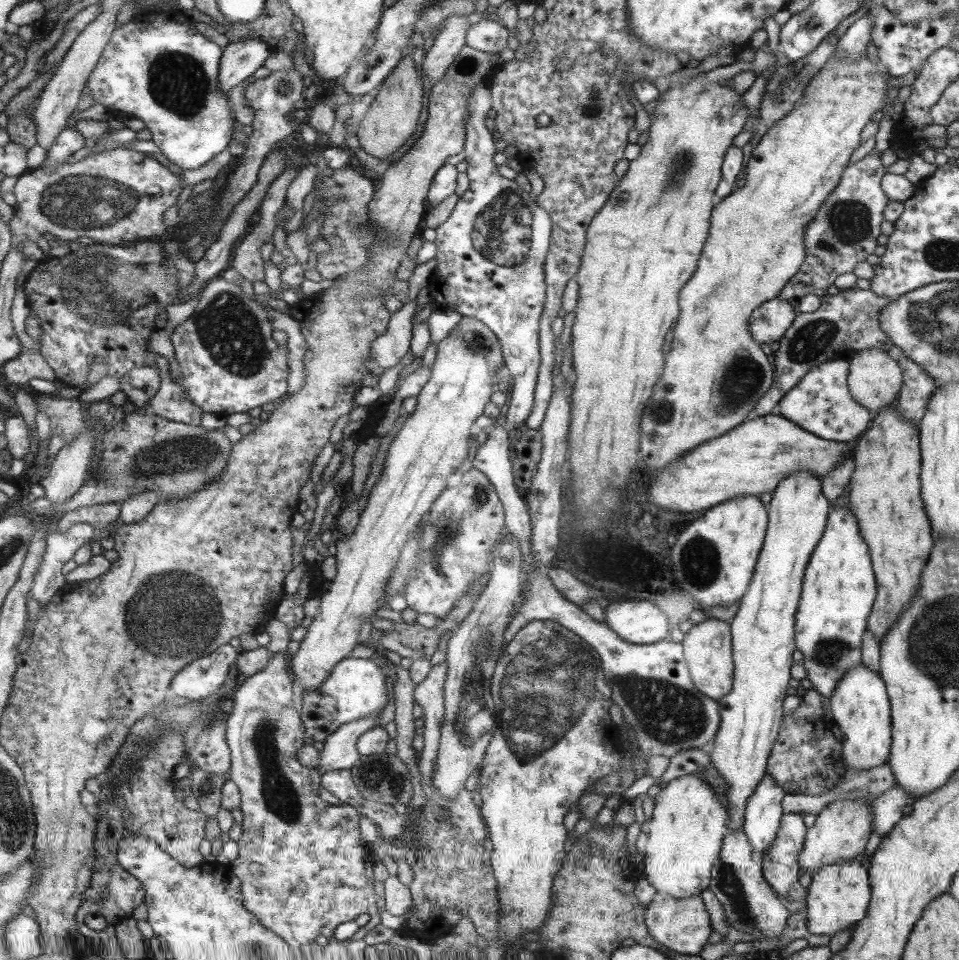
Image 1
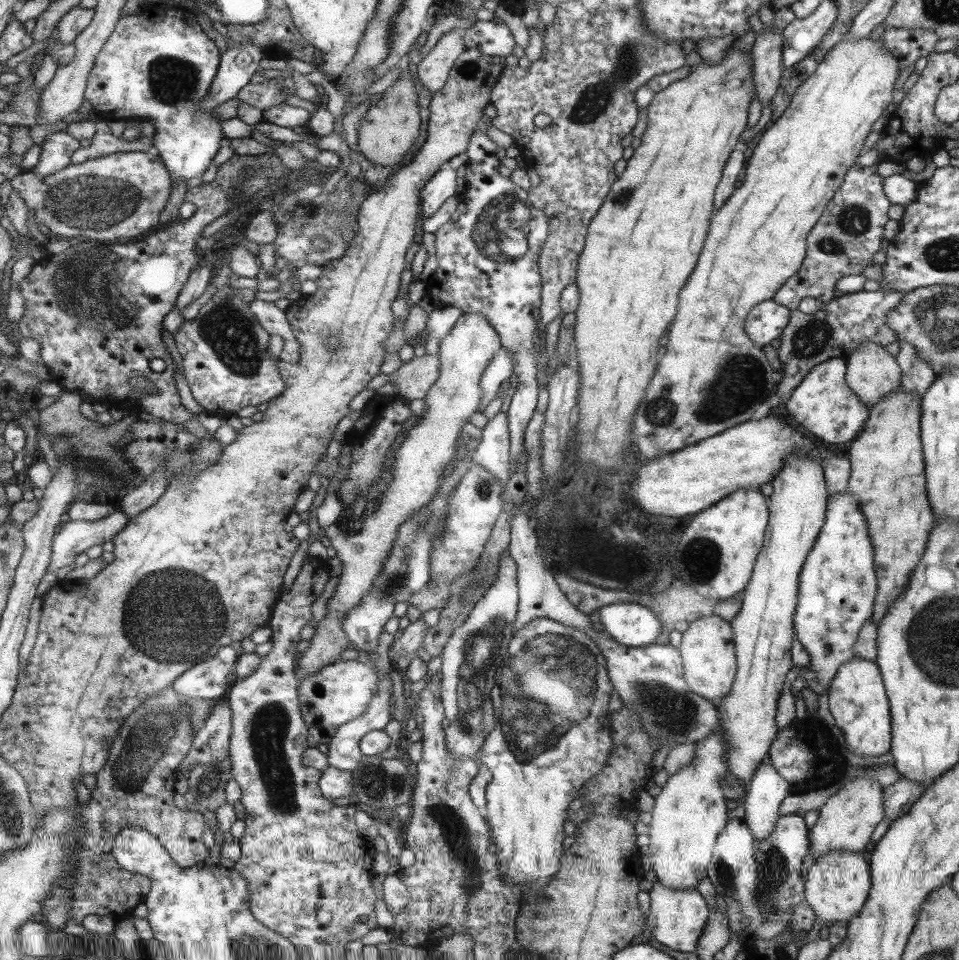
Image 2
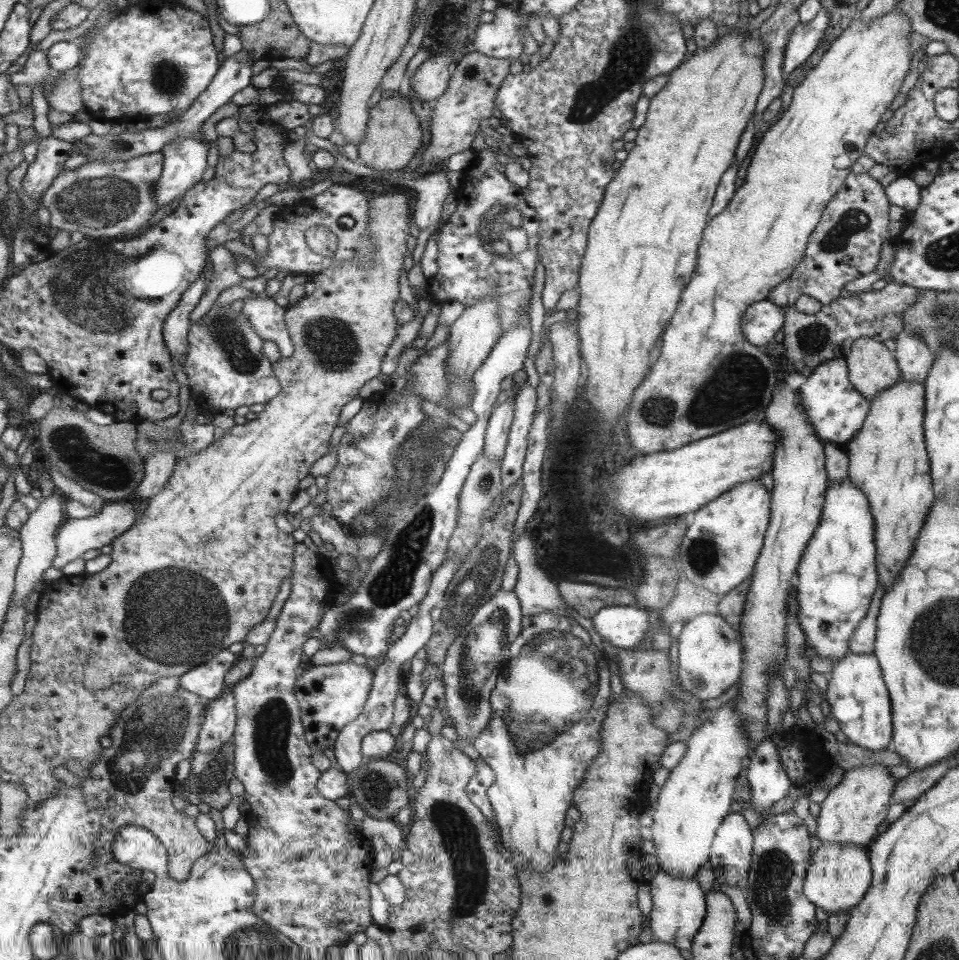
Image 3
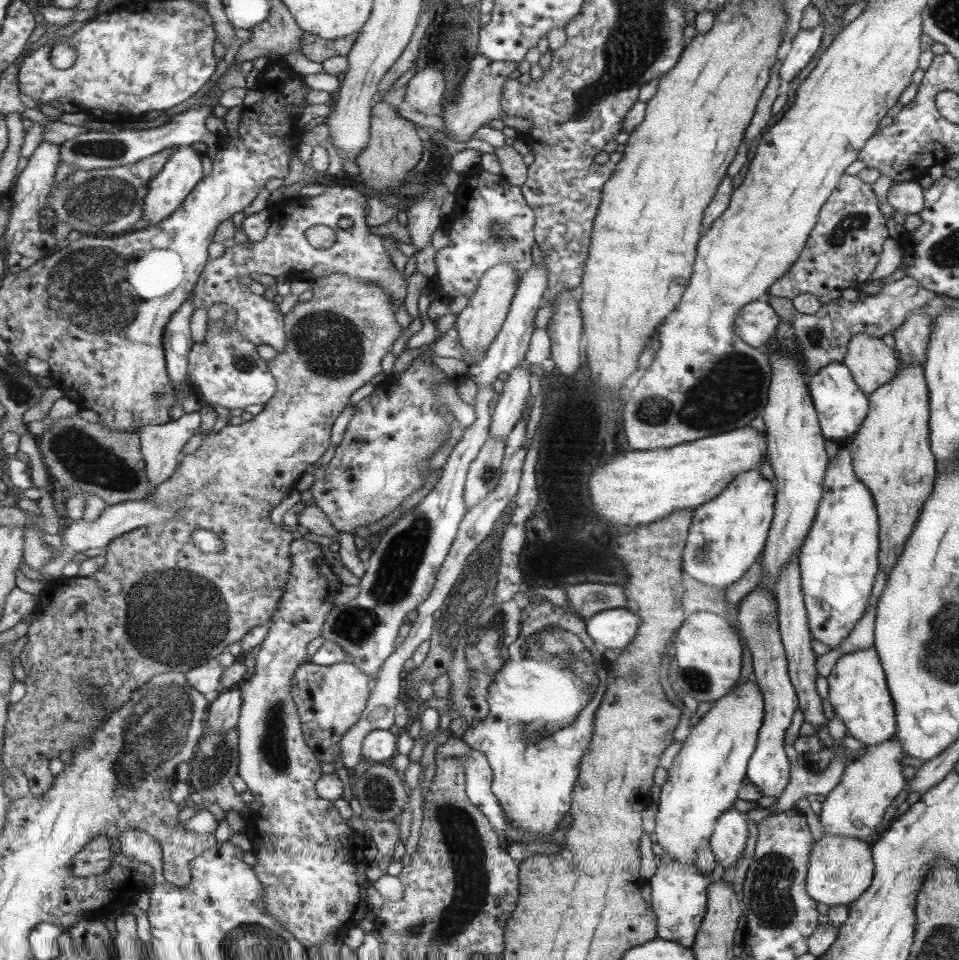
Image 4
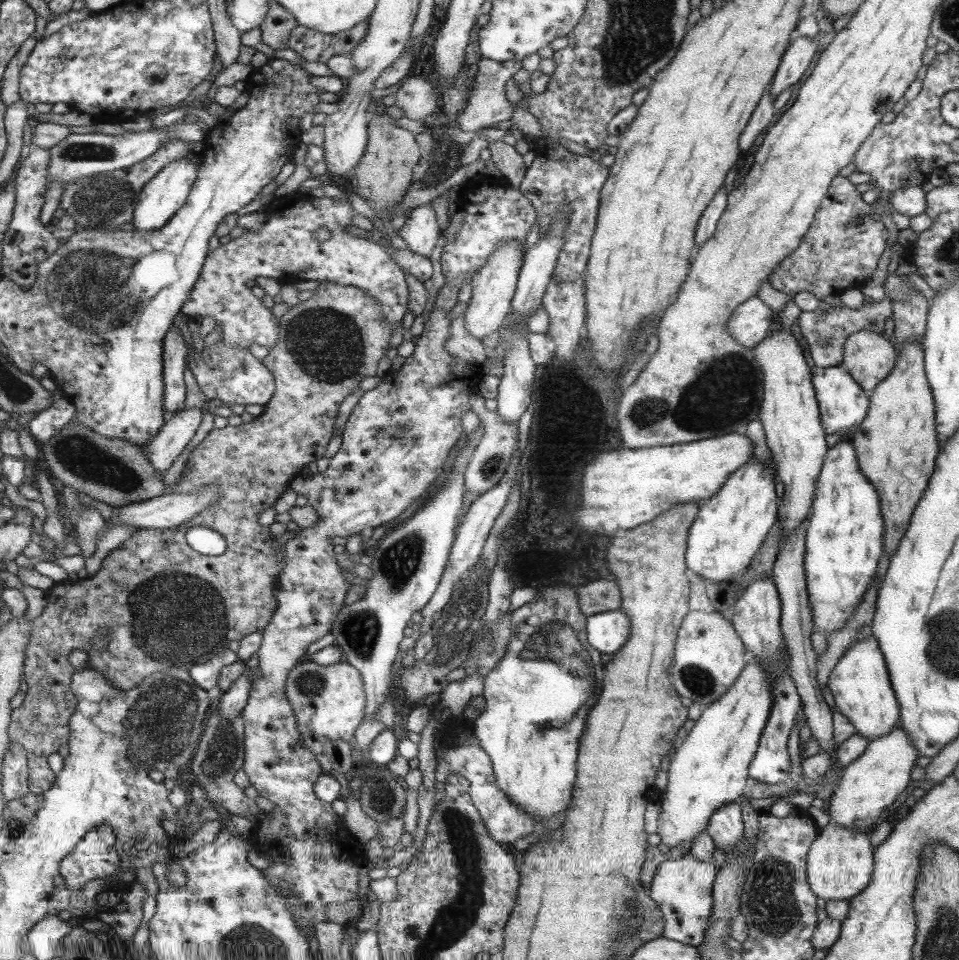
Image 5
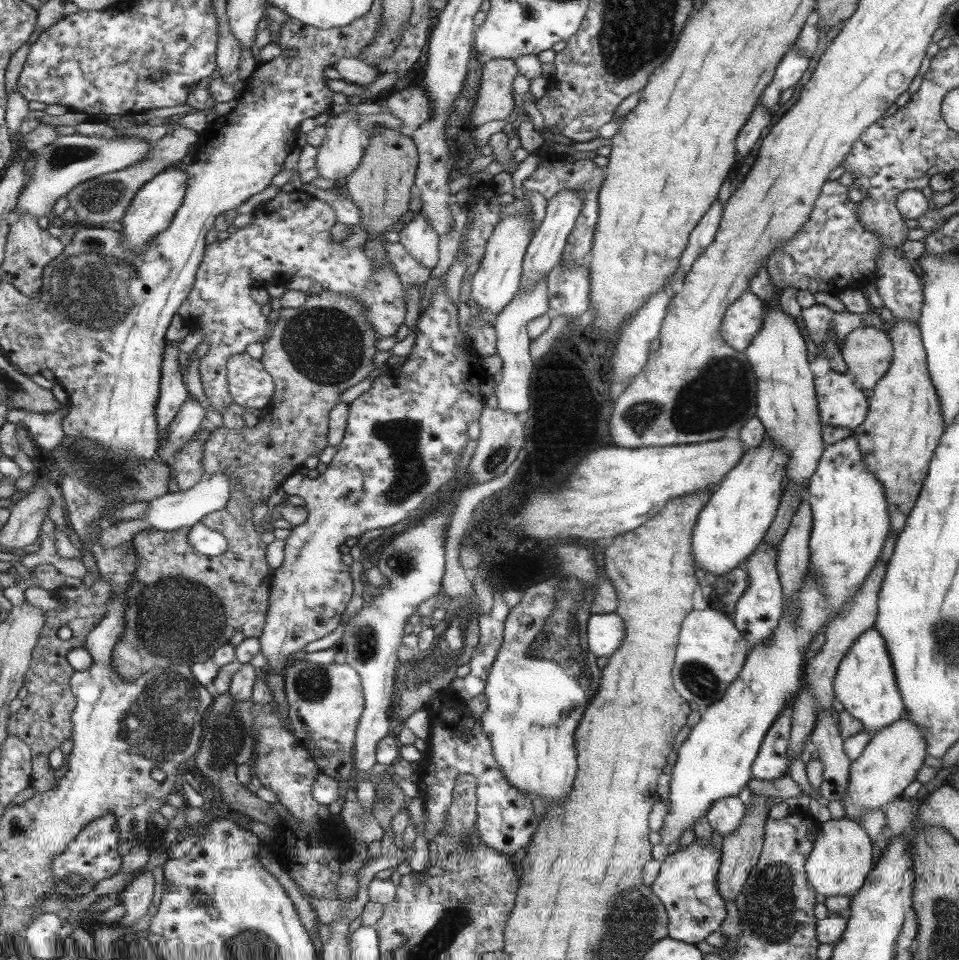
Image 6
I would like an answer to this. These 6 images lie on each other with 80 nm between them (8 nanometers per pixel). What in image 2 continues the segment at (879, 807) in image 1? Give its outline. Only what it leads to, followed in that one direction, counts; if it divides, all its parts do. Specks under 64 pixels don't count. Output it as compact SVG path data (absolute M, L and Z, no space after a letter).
M902 777L882 788L883 817L889 824L898 819L901 816L901 805L914 803L924 790L924 784L917 784Z

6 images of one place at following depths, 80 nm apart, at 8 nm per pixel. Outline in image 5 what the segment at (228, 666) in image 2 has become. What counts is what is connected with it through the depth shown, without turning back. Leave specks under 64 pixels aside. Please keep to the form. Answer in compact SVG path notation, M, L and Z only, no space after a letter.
M230 649L218 654L212 658L208 664L195 665L190 668L190 675L193 680L201 687L207 690L209 694L218 692L220 676L225 667L237 662L239 657Z

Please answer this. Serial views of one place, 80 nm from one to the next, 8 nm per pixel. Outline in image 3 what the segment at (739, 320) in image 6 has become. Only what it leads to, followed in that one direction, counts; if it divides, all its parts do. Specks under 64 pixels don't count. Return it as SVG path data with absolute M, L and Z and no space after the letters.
M768 299L748 306L741 319L741 328L749 344L771 347L775 332L784 326L784 311Z

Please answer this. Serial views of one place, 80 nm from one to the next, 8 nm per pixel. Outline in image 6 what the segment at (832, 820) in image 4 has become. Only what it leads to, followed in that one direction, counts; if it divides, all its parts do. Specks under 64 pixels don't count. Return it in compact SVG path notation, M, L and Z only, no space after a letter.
M906 714L893 724L876 731L868 740L861 754L855 760L850 761L847 786L842 801L840 801L843 810L845 810L845 815L842 818L859 823L864 810L882 809L893 799L902 795L903 789L913 782L917 770L923 766L925 755L924 736L921 736L920 729L906 717Z

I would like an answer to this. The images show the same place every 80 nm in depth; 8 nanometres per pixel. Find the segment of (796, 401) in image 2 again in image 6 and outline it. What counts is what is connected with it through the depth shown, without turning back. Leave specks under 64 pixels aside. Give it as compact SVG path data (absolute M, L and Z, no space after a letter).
M829 370L815 378L816 401L819 405L820 423L853 430L867 417L868 398L861 390L853 388L851 380L837 371Z

